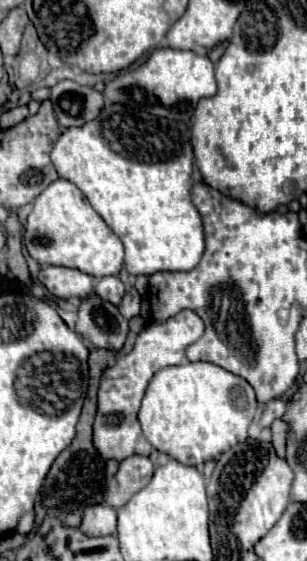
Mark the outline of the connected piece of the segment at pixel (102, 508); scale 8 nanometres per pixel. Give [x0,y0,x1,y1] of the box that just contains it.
[81,504,117,536]

